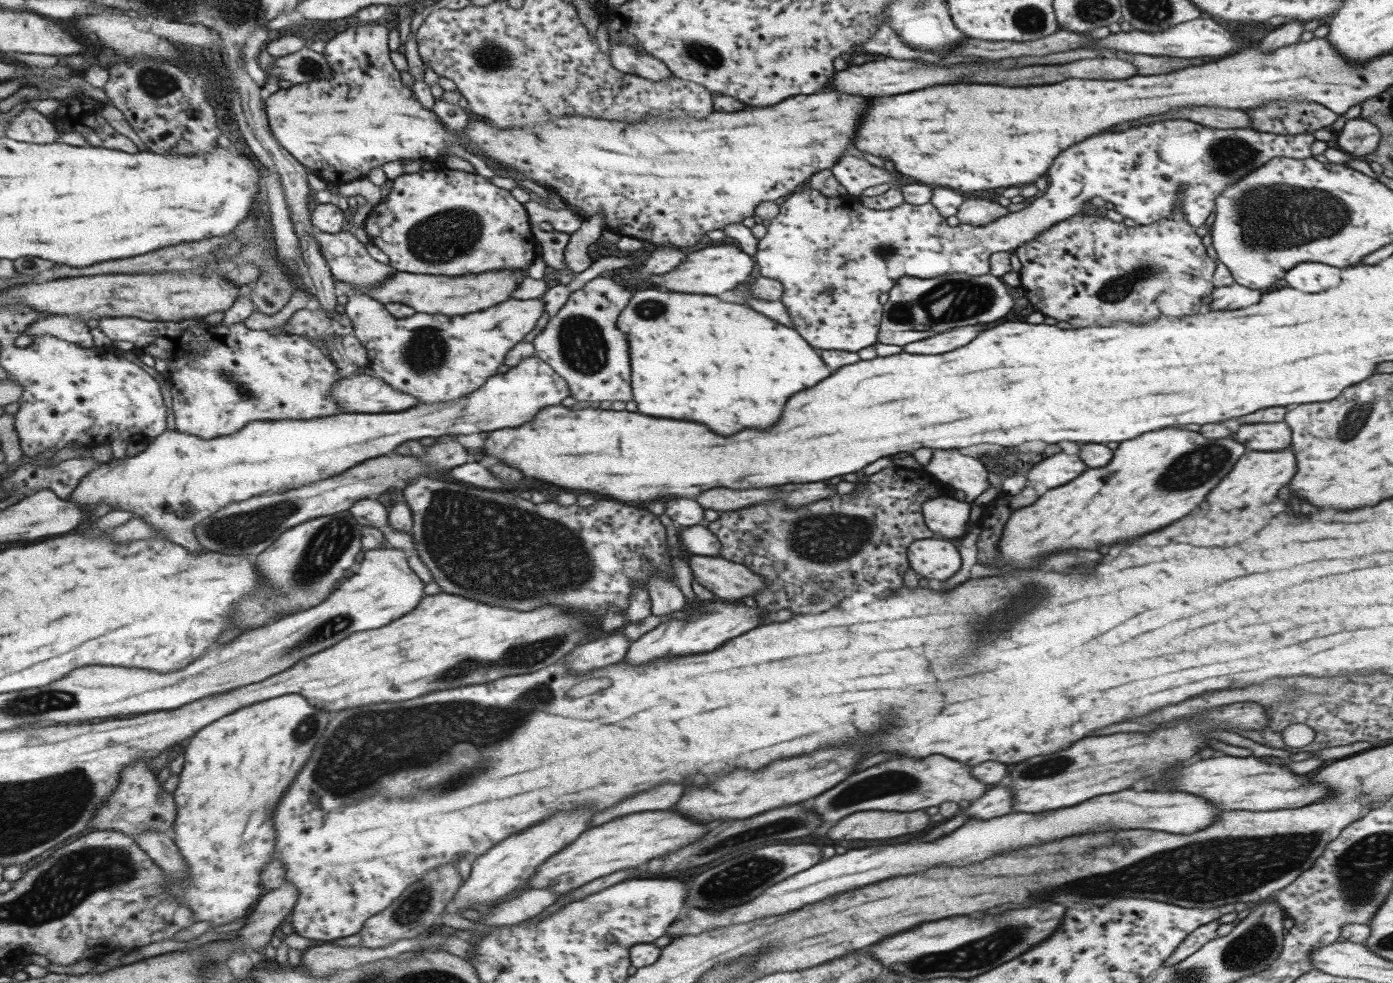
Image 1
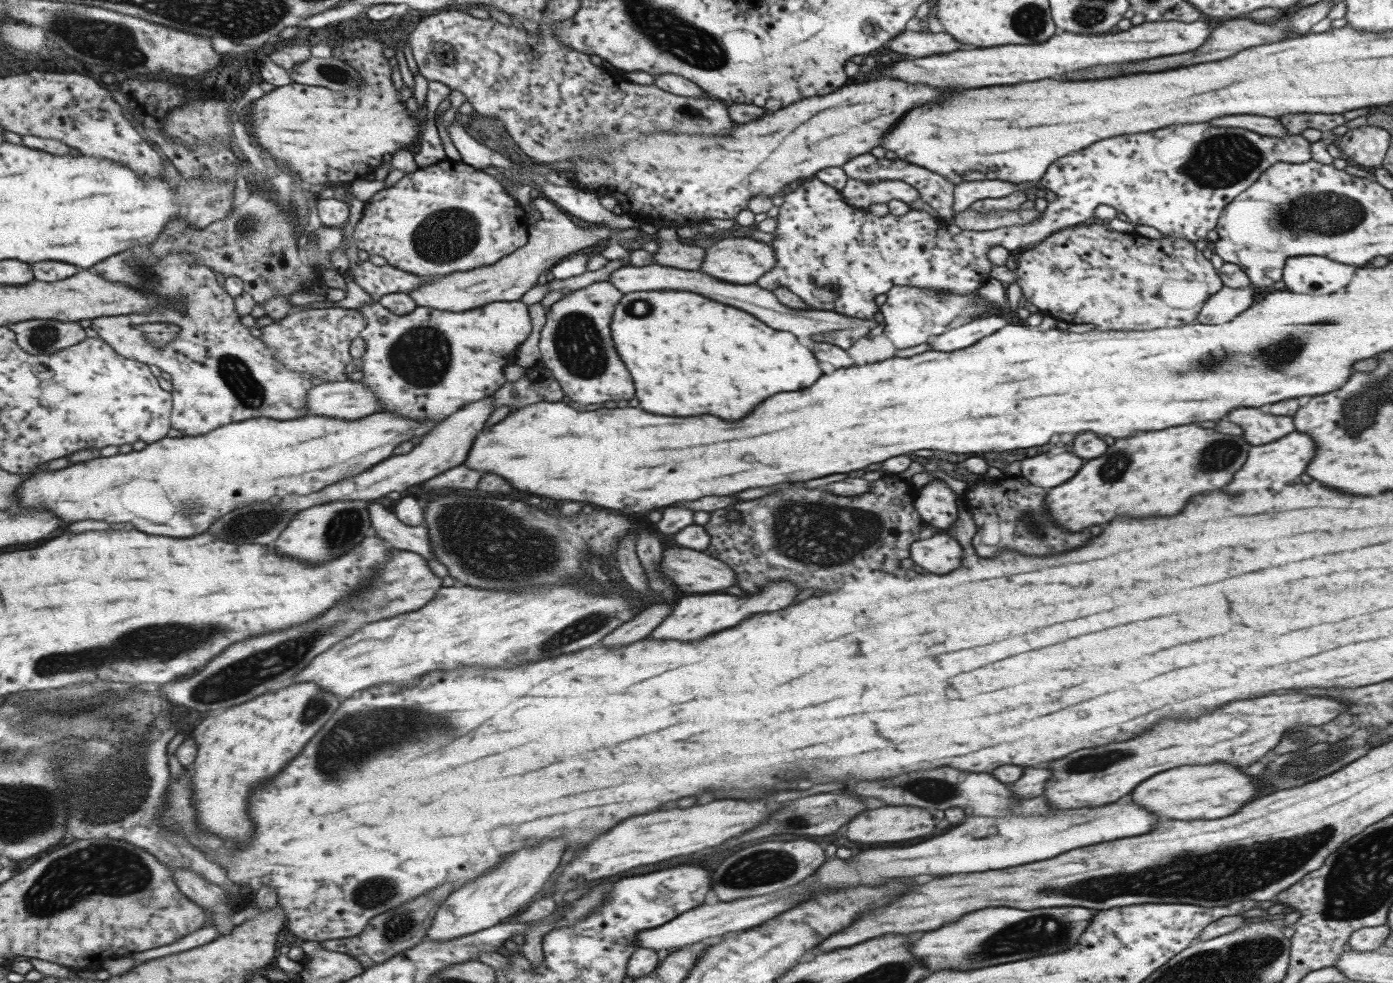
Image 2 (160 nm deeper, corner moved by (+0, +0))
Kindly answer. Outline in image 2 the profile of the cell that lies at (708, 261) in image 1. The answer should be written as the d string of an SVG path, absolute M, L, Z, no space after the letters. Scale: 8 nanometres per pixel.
M749 237L720 239L711 246L705 247L704 251L705 260L701 264L701 272L723 282L751 284L776 264L772 246Z

